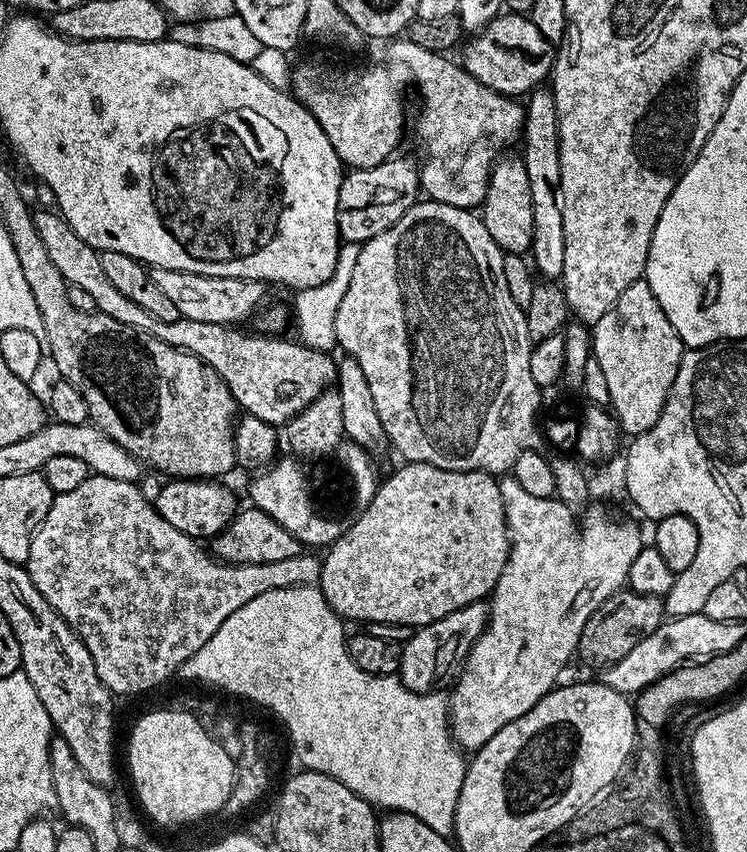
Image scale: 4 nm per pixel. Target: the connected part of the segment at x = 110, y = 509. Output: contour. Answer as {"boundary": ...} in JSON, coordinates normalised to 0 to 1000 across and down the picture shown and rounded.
{"boundary":[[[120,556],[110,570],[99,575],[76,577],[71,581],[70,593],[62,603],[58,613],[48,619],[48,626],[43,628],[40,636],[40,650],[35,663],[40,678],[46,688],[51,688],[51,697],[67,707],[87,730],[104,744],[104,749],[120,763],[120,772],[126,772],[126,786],[131,796],[142,804],[146,812],[161,817],[182,817],[186,812],[198,812],[202,808],[209,808],[213,803],[224,800],[229,793],[234,795],[241,788],[244,777],[254,772],[276,754],[281,754],[281,744],[319,716],[319,711],[329,711],[329,707],[345,702],[345,697],[356,697],[356,692],[383,692],[384,690],[415,690],[428,684],[428,664],[431,661],[427,651],[412,646],[403,646],[394,655],[383,655],[373,660],[351,660],[349,662],[308,662],[303,657],[290,657],[288,651],[277,642],[266,643],[264,635],[256,629],[244,627],[244,622],[233,622],[217,603],[212,603],[207,590],[202,586],[193,583],[193,577],[187,574],[186,567],[174,563],[159,563],[158,561],[142,561]]]}

